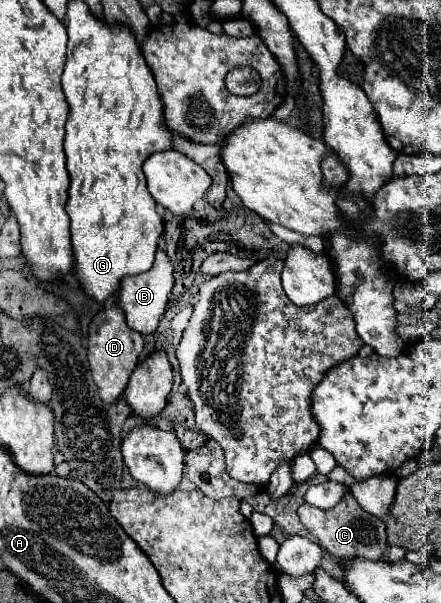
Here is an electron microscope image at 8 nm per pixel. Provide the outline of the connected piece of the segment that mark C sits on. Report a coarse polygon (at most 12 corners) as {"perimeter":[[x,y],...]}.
{"perimeter":[[349,491],[327,511],[303,503],[301,523],[339,561],[377,561],[383,521]]}

